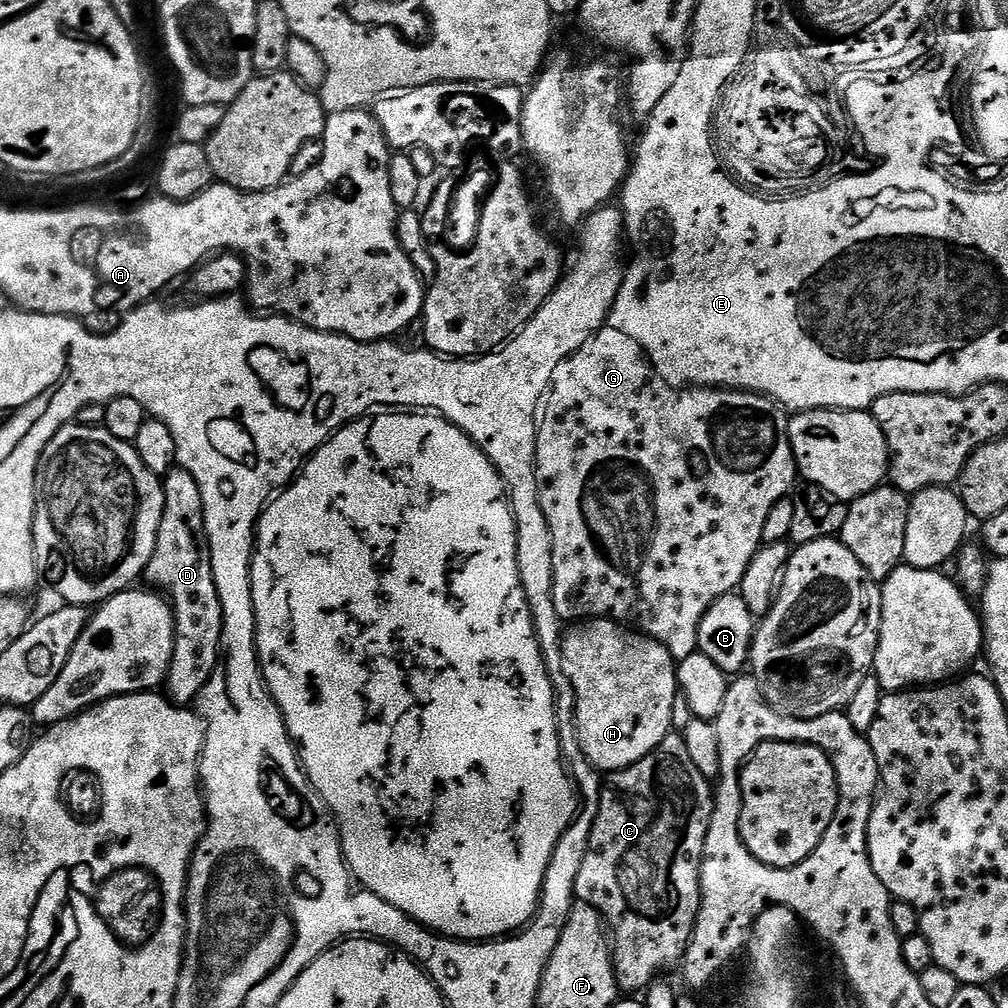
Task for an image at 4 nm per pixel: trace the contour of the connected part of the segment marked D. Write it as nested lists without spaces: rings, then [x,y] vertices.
[[[177,466],[162,477],[162,483],[162,522],[158,526],[154,554],[143,579],[149,580],[153,589],[163,593],[172,606],[176,633],[174,654],[168,667],[166,695],[173,704],[188,706],[199,697],[206,682],[210,682],[210,674],[214,674],[214,666],[220,660],[222,602],[218,602],[218,590],[214,586],[210,566],[208,539],[204,536],[202,490],[198,490],[198,482],[194,482],[185,468]]]

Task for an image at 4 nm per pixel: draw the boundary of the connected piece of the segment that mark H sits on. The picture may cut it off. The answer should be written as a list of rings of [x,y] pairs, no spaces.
[[[585,620],[571,625],[560,637],[562,670],[572,687],[576,709],[576,737],[592,767],[604,774],[621,772],[637,764],[656,749],[673,731],[671,714],[678,693],[677,661],[664,644],[652,636],[614,620]]]

